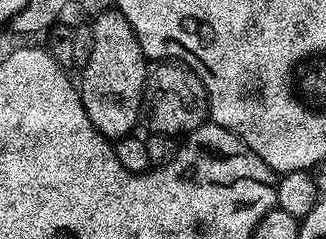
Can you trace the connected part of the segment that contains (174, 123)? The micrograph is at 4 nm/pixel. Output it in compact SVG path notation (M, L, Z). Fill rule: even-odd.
M159 60L148 69L143 85L142 113L145 115L147 130L156 134L186 136L209 118L207 93L201 80L188 66L174 60Z

